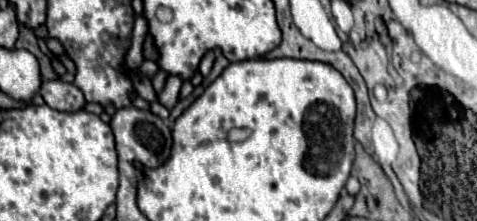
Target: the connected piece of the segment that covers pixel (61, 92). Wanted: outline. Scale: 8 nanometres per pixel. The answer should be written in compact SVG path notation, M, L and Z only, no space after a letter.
M60 79L44 81L40 87L40 95L44 97L46 105L50 105L52 109L58 109L58 111L74 113L86 105L86 99L76 85L60 81Z

